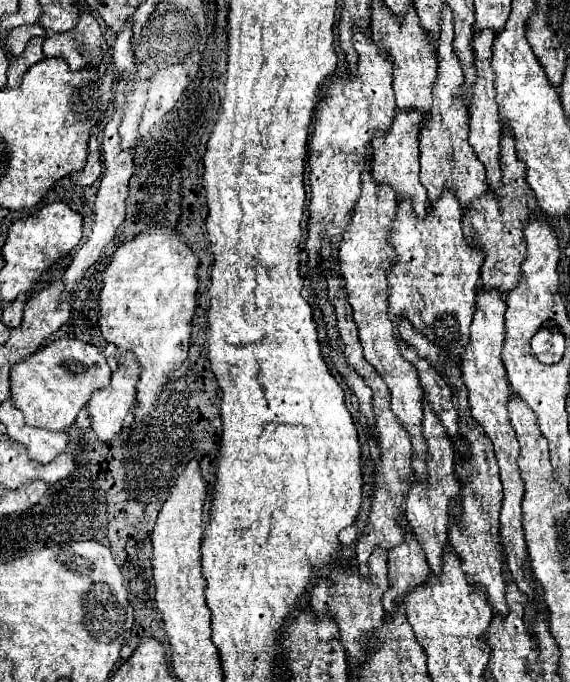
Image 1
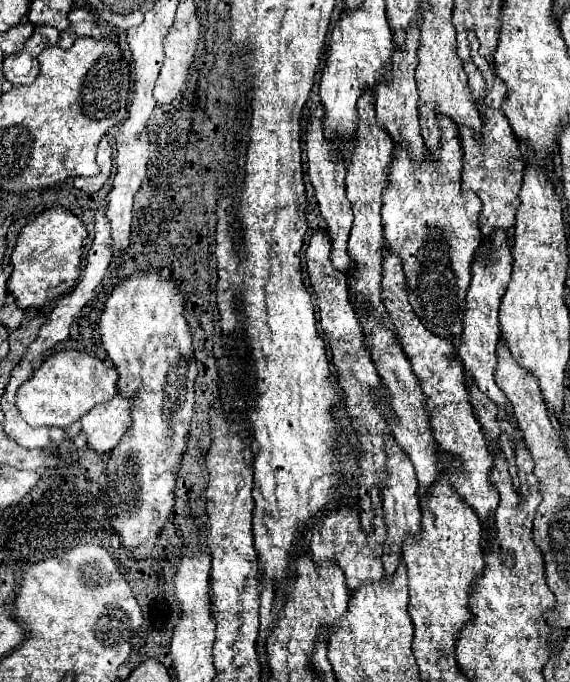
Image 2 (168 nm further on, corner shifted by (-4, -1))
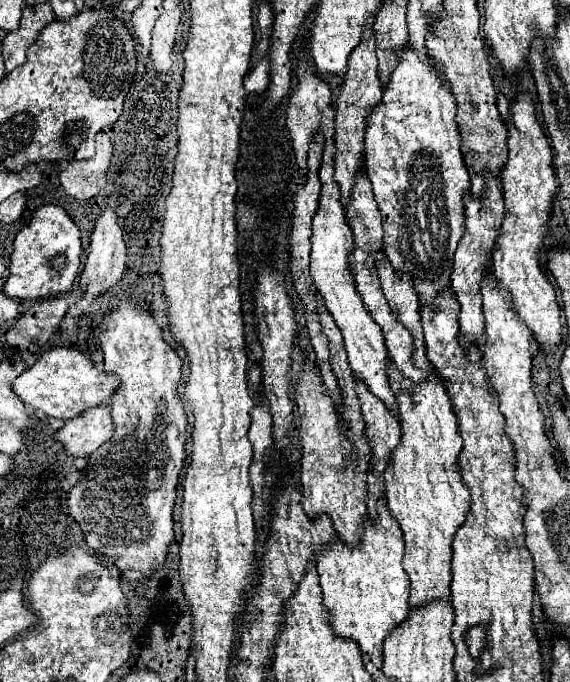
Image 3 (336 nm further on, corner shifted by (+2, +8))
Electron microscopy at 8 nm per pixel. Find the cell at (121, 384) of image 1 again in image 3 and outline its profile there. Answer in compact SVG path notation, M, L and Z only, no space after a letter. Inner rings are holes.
M96 406L86 410L82 416L66 420L64 428L54 434L54 440L62 442L70 456L90 456L114 434L110 418L110 406Z

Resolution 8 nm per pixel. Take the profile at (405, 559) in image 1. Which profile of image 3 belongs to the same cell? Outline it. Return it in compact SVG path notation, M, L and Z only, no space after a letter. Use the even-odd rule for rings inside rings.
M356 380L354 390L358 394L360 400L360 408L362 408L362 418L366 422L364 428L364 436L370 444L370 466L368 466L368 476L366 476L366 484L368 484L368 496L366 496L366 506L368 506L368 516L374 518L376 516L376 502L380 496L380 486L384 486L384 470L386 464L390 460L392 450L400 444L400 420L392 414L392 410L388 406L382 404L382 400L378 396L374 396L372 392L368 392L368 386L362 380Z

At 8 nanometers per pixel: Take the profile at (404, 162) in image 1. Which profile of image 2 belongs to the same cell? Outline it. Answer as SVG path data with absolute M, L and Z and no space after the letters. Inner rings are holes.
M414 27L408 29L408 41L404 49L396 49L392 55L392 79L390 83L382 83L376 89L376 121L378 125L392 137L394 143L408 147L410 159L416 163L424 161L424 141L420 135L420 123L418 123L418 83L416 83L416 65L418 65L418 39L420 31Z

